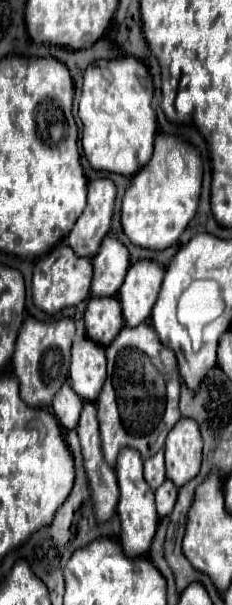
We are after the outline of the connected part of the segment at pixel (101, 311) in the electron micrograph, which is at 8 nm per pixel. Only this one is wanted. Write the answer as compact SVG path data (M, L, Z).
M90 297L84 313L86 335L100 345L114 341L124 325L122 307L116 297Z

